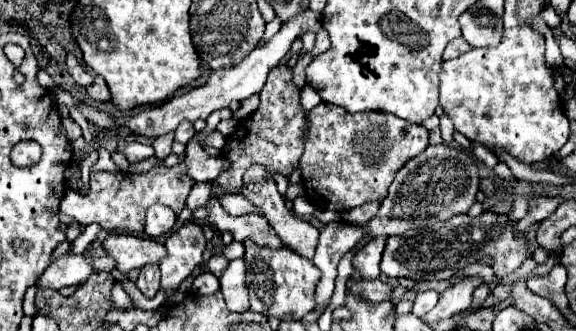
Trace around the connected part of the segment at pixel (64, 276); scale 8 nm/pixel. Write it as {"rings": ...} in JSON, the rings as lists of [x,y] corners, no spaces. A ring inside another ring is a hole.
{"rings":[[[62,256],[56,262],[52,262],[44,274],[36,280],[36,284],[40,288],[52,288],[52,290],[60,290],[64,286],[80,286],[84,284],[92,274],[98,272],[106,272],[104,264],[100,258],[94,258],[94,262],[90,264],[84,256]]]}

